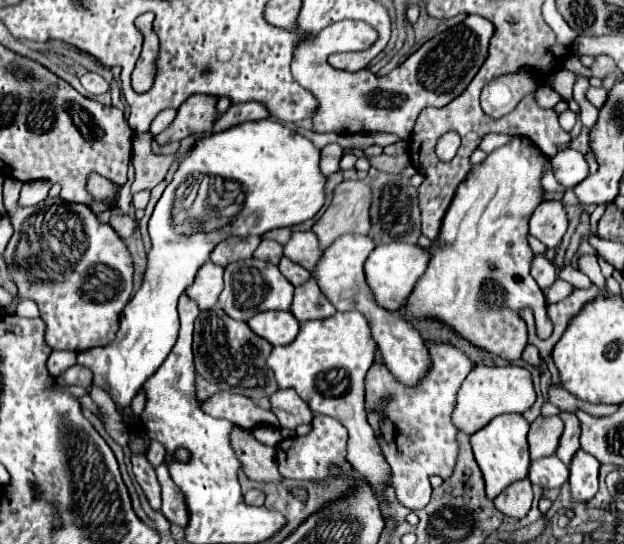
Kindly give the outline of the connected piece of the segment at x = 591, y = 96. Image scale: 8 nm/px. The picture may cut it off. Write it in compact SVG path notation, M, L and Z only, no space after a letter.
M589 87L587 91L587 99L591 101L591 105L595 105L597 109L603 107L603 103L607 101L607 89L597 89L597 87Z

